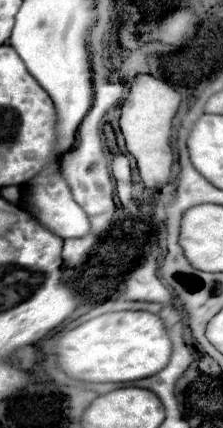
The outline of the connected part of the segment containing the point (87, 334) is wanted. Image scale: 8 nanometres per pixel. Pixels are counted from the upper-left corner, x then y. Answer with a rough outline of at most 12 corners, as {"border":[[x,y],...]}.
{"border":[[110,311],[66,331],[58,367],[128,383],[166,367],[172,341],[150,311]]}

